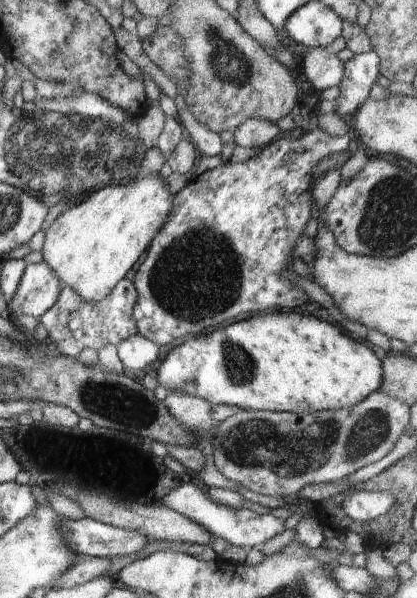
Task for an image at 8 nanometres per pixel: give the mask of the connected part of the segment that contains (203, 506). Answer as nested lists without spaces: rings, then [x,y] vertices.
[[[197,479],[189,482],[182,481],[176,489],[156,500],[156,504],[165,506],[209,529],[216,537],[227,540],[233,546],[245,547],[247,549],[260,549],[267,540],[283,533],[286,530],[283,519],[277,519],[273,515],[258,515],[249,509],[233,509],[226,505],[213,502],[209,498],[208,487]]]

